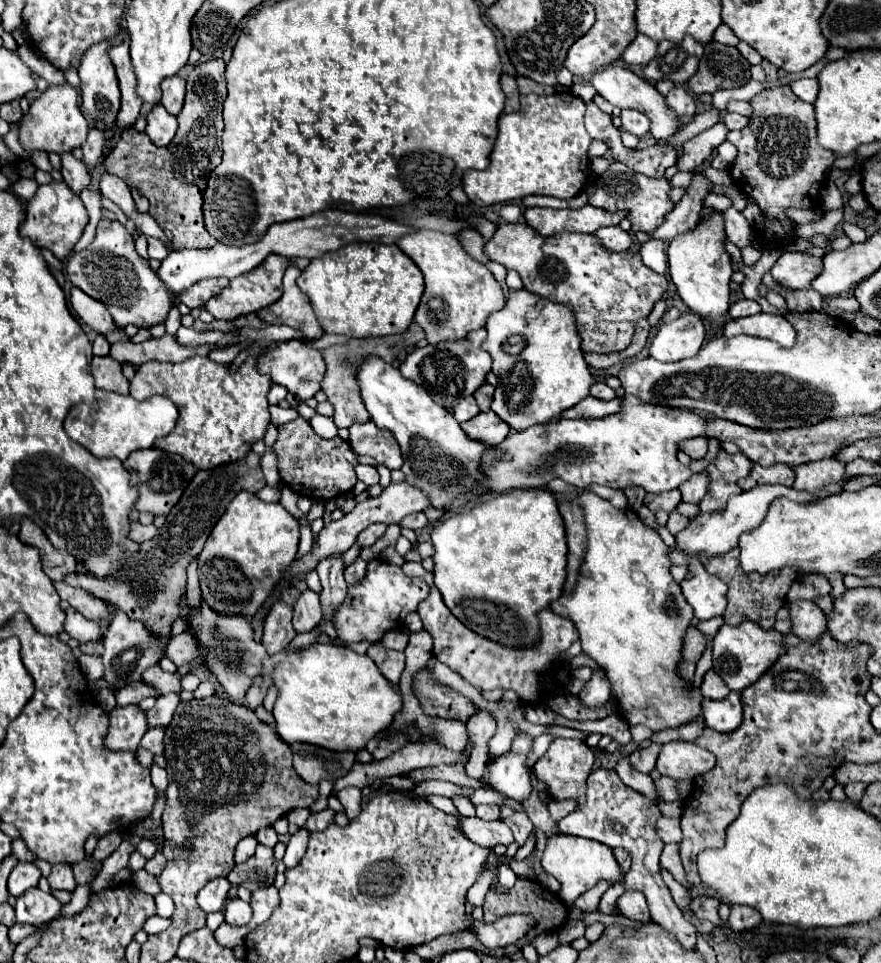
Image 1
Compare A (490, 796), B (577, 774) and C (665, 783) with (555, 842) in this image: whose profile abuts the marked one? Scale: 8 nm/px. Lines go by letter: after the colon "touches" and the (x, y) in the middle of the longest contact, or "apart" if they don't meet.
A: apart
B: apart
C: apart

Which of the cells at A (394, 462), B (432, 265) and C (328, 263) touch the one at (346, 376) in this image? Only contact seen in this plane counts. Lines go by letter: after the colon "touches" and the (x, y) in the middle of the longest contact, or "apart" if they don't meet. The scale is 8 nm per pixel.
A: touches (358, 421)
B: touches (419, 327)
C: touches (383, 335)

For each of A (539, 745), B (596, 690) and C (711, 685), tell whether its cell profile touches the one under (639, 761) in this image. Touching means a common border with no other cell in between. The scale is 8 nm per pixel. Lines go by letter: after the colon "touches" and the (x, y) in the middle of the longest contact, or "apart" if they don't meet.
A: apart
B: apart
C: apart

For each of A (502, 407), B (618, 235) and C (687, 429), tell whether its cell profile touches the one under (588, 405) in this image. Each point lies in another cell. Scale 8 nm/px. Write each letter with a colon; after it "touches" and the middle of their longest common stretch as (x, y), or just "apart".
A: touches (573, 405)
B: apart
C: touches (594, 417)

